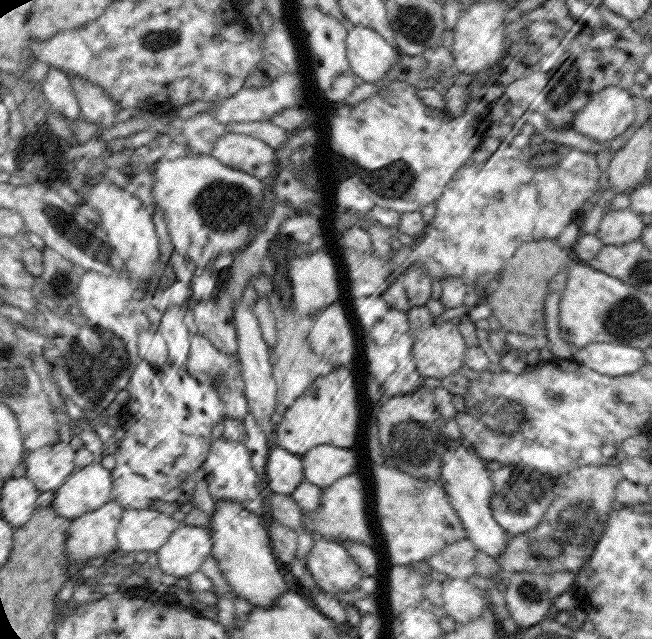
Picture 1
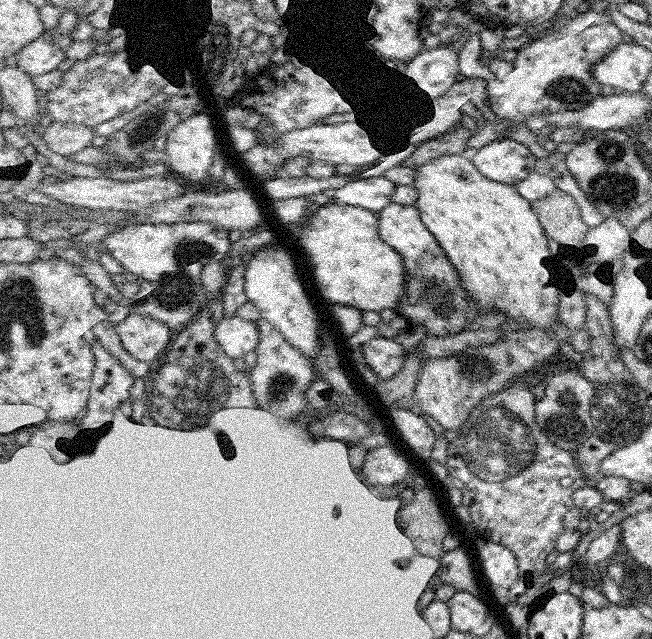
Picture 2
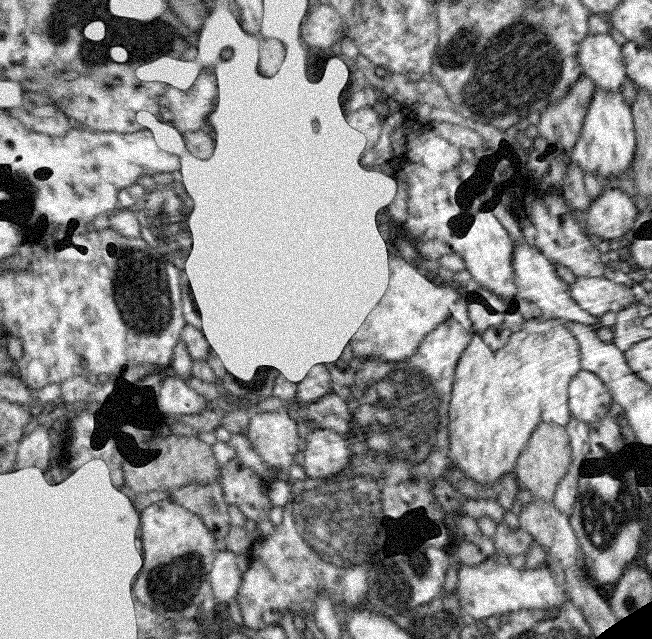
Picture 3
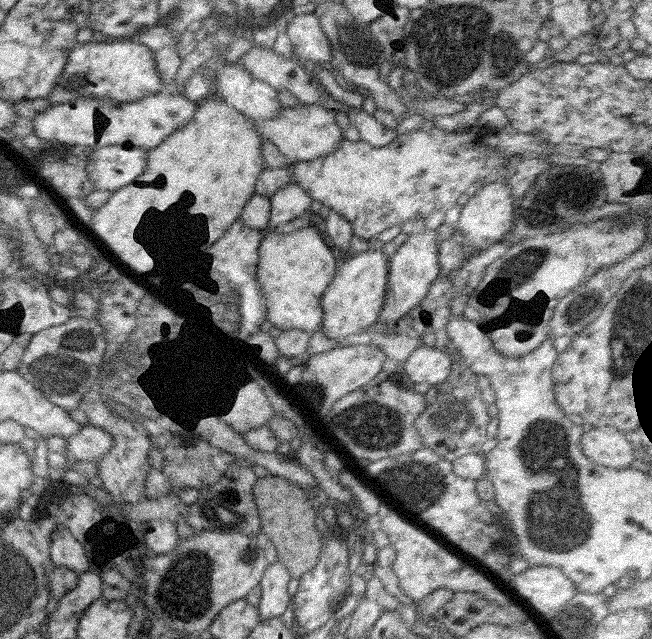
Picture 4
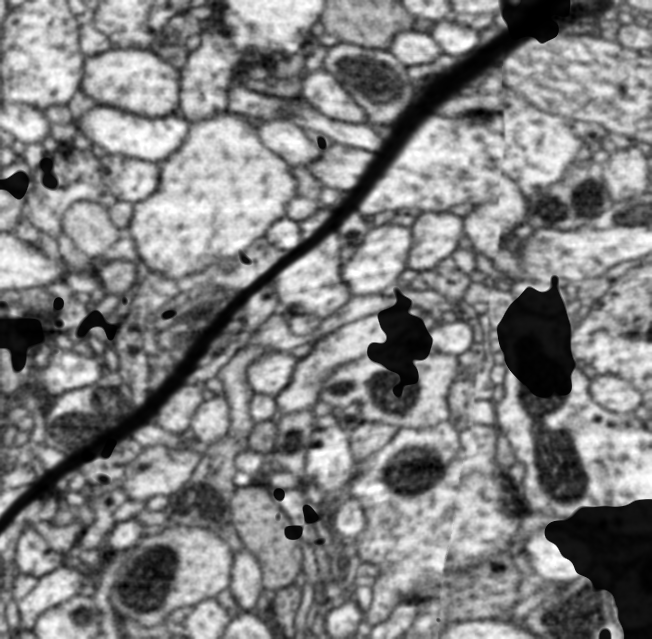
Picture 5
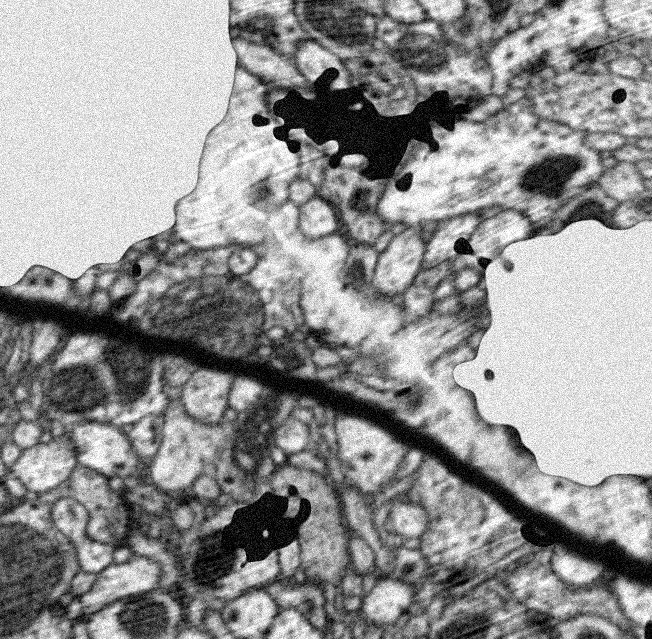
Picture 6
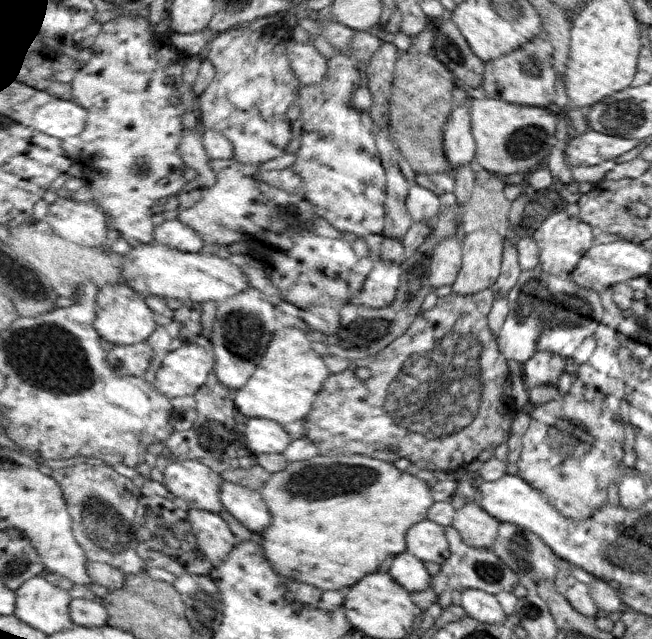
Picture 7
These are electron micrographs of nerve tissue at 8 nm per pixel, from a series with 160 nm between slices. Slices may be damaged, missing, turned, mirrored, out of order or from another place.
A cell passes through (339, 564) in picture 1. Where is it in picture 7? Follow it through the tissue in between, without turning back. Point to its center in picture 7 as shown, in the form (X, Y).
(426, 539)

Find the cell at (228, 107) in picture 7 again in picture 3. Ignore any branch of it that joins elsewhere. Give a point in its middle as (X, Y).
(104, 299)

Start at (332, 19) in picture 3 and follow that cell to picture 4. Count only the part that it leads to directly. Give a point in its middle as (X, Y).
(624, 172)

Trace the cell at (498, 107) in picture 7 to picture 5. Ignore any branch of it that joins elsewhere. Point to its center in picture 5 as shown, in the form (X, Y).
(189, 563)

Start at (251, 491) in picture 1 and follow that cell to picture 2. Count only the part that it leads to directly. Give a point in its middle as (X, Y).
(351, 144)

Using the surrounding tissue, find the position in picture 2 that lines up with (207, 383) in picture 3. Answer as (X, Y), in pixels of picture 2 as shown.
(359, 443)

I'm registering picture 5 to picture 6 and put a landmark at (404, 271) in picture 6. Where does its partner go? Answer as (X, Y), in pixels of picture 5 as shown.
(406, 249)

